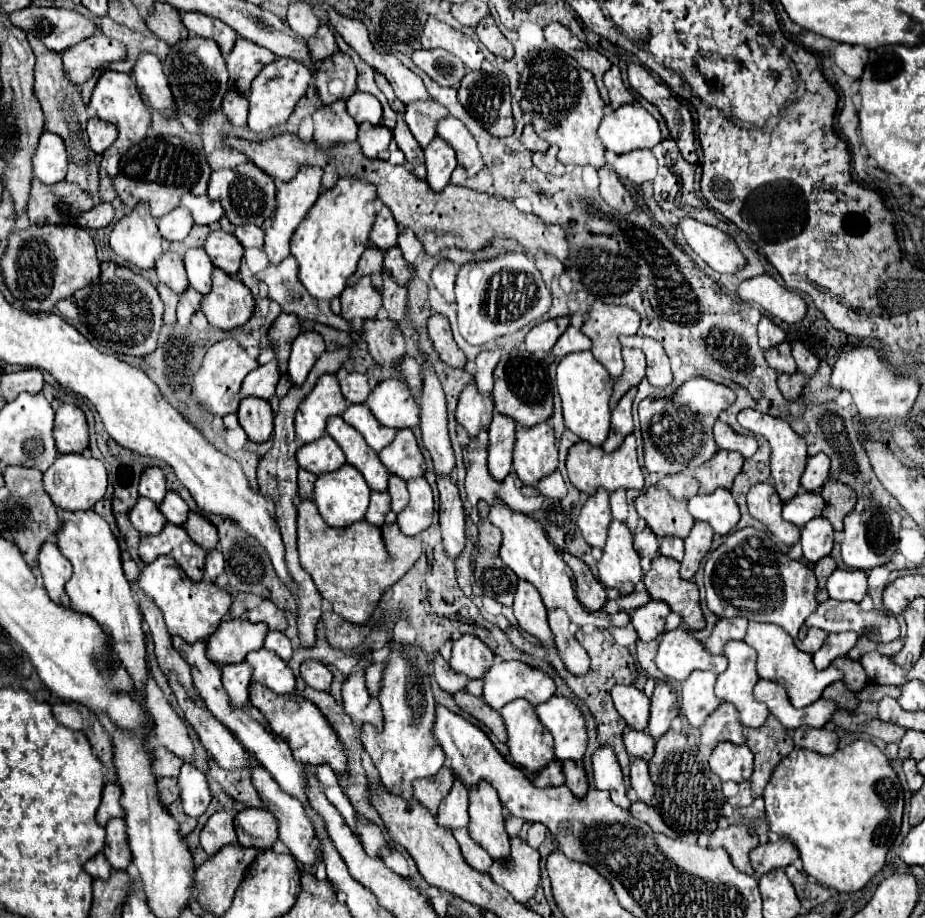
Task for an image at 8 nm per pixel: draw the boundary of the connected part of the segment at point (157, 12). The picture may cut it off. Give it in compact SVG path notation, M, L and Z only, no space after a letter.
M164 1L156 3L152 15L146 17L146 25L156 37L166 41L168 45L176 45L178 41L184 41L188 37L180 11Z

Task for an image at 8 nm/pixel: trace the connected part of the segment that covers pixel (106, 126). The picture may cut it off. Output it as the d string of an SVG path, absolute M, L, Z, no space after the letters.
M96 117L88 121L86 131L88 131L88 137L90 137L90 149L94 153L104 153L118 137L118 131L112 123L106 123L106 121L96 119Z

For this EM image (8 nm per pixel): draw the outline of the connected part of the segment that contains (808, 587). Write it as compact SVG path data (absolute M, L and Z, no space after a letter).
M742 529L736 533L730 533L724 543L714 549L708 555L708 561L704 565L704 587L706 587L706 605L716 617L746 617L748 621L760 621L760 623L776 623L780 625L796 643L796 647L804 653L814 653L820 649L826 635L808 635L806 639L798 639L798 629L804 623L804 619L814 611L816 607L816 577L812 575L812 569L806 567L800 561L788 559L784 549L778 547L778 543L768 537L768 533L758 529Z

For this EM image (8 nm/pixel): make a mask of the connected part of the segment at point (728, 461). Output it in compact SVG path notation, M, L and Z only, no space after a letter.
M718 451L710 461L696 469L696 479L702 493L714 493L718 487L730 489L734 477L740 473L744 457L734 451Z

